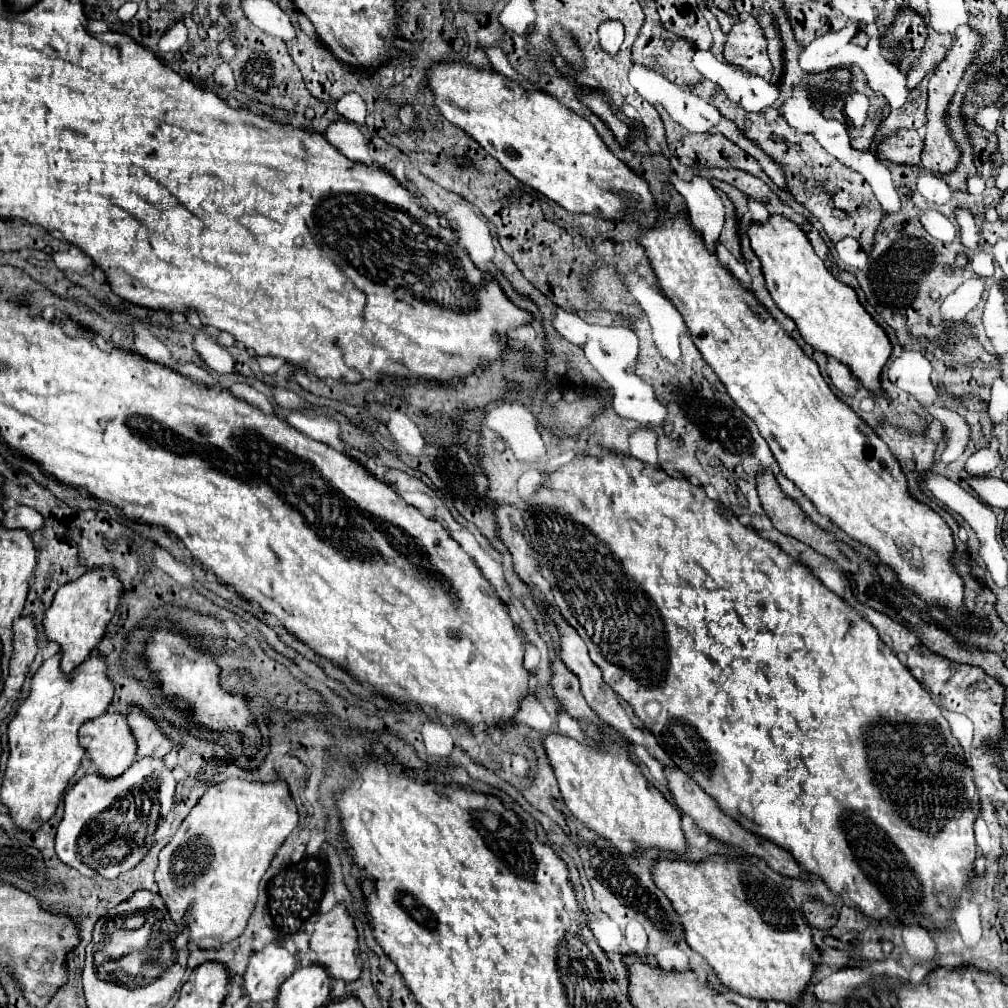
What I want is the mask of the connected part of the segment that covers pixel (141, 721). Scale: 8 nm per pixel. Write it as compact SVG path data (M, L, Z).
M131 708L127 716L127 724L131 726L131 734L135 734L135 744L137 744L137 760L145 756L155 756L155 758L165 758L171 750L171 740L161 732L157 722L153 722L147 714L143 714L137 708Z

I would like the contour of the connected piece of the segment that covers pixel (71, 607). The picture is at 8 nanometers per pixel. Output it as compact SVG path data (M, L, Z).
M91 570L57 590L53 604L43 616L43 634L49 642L59 644L61 670L65 674L75 670L75 666L79 666L103 638L103 632L119 604L119 584L121 582L113 570Z

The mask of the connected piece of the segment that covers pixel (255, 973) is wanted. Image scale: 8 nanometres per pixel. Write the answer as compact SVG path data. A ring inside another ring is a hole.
M281 942L267 944L261 952L253 954L243 974L245 996L253 1004L275 1000L279 986L295 972L299 960Z

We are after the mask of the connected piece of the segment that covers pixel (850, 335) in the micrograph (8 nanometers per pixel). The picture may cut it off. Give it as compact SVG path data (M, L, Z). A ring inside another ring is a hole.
M775 214L775 216L769 216L767 222L753 222L749 226L747 234L749 234L755 256L761 260L761 270L763 270L771 298L775 300L779 310L797 324L803 340L807 340L807 344L811 344L819 352L823 352L827 356L835 356L837 360L847 364L849 370L857 376L857 380L861 380L869 390L879 392L879 372L891 356L891 342L889 342L887 334L883 332L883 328L859 304L855 290L851 286L839 282L825 268L823 260L813 252L813 246L809 244L805 232L795 222Z

